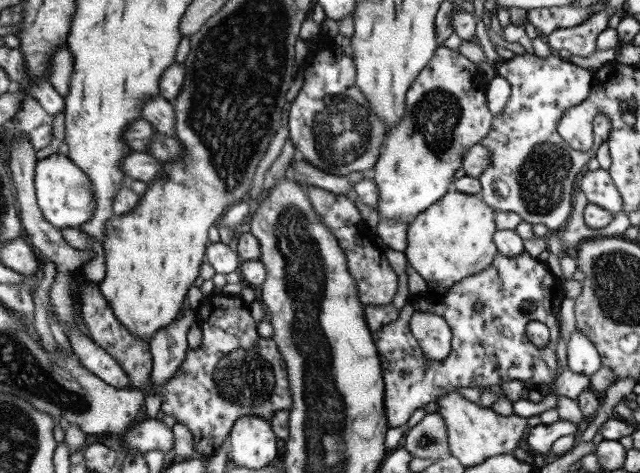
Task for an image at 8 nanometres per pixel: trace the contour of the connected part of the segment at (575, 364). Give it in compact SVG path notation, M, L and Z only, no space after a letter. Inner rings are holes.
M579 330L572 333L567 344L570 371L595 378L602 366L597 348Z

